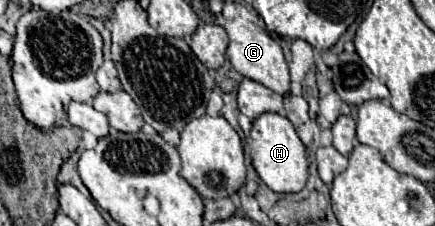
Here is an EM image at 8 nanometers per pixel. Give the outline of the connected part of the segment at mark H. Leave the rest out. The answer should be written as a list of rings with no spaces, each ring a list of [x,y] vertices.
[[[262,114],[252,122],[252,132],[248,134],[248,144],[250,144],[250,156],[252,156],[252,166],[256,168],[258,176],[262,182],[274,190],[274,192],[300,192],[306,186],[308,180],[308,158],[306,158],[306,146],[298,138],[294,126],[290,120],[282,114]]]

